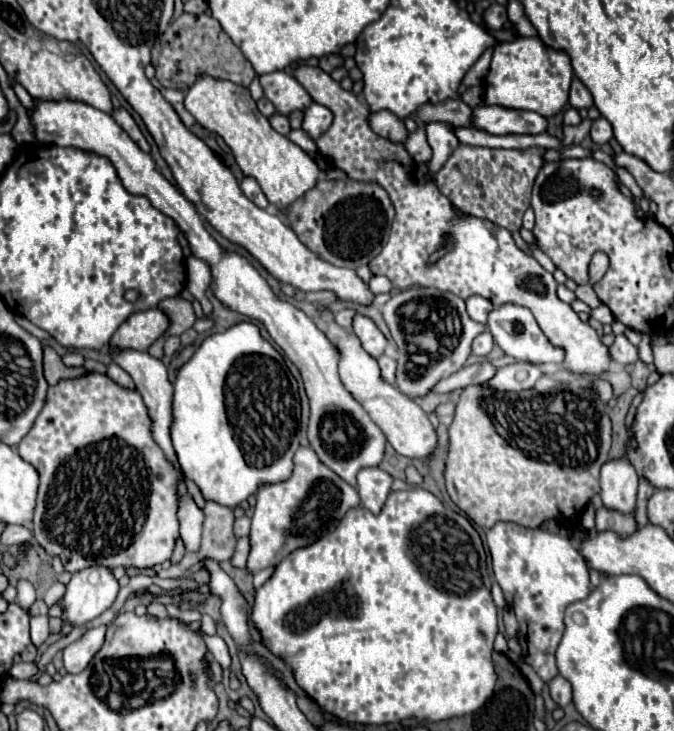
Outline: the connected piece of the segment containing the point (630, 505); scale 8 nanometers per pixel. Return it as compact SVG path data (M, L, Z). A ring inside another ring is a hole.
M626 458L606 462L600 472L600 484L602 484L600 496L602 496L604 508L616 510L622 514L634 512L636 492L638 492L638 474Z

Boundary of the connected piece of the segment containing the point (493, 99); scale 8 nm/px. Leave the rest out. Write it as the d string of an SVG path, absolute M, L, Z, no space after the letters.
M518 36L512 42L496 44L490 70L488 70L486 78L484 78L484 90L486 90L484 92L484 104L488 104L488 106L498 104L502 108L532 110L532 112L540 112L542 116L554 116L568 102L570 80L572 80L572 66L570 66L570 60L568 60L568 56L564 52L546 48L540 38L520 38Z

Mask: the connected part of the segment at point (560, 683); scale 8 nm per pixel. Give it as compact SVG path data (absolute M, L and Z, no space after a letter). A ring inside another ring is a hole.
M562 676L552 678L552 680L548 682L548 688L550 688L552 700L554 700L560 708L564 708L564 706L568 706L568 704L572 702L572 686L570 686L570 682L568 682L566 678L562 678Z

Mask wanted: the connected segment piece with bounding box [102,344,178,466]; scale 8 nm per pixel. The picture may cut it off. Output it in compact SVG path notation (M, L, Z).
M106 344L104 348L102 348L106 354L110 354L112 356L112 360L122 368L122 370L126 370L130 376L132 376L132 380L134 380L134 384L136 384L136 390L142 394L142 398L144 398L144 402L146 402L146 406L148 406L148 410L150 410L150 416L152 416L152 422L154 422L154 440L160 444L160 448L164 450L164 454L166 454L166 458L168 460L172 460L176 466L178 466L178 462L176 462L176 454L174 454L174 448L172 448L172 442L170 442L170 436L168 436L168 428L170 428L170 424L172 424L172 384L170 384L170 380L168 380L168 374L166 374L166 366L160 362L160 360L156 360L156 358L152 358L148 352L140 352L140 350L132 350L132 348L118 348L118 350L112 350L110 348L110 344Z

